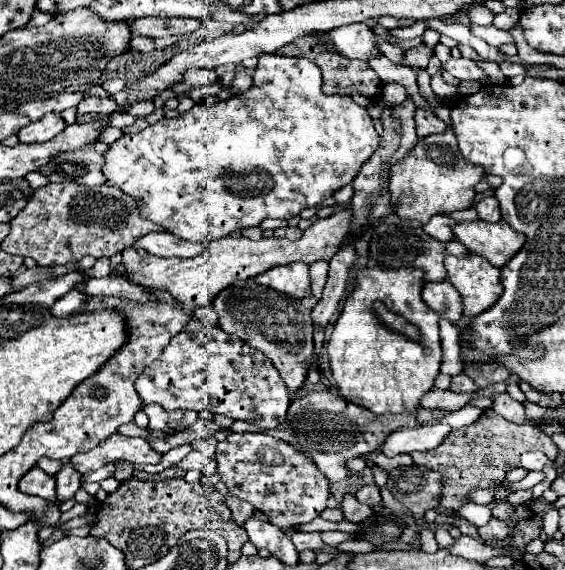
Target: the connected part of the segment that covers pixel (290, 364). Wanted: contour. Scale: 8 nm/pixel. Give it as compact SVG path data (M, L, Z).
M241 280L227 286L215 296L211 306L219 316L219 328L263 352L279 370L291 398L295 398L293 392L303 386L305 376L313 366L311 310L305 308L299 298L269 290L267 286L259 286L253 280Z

